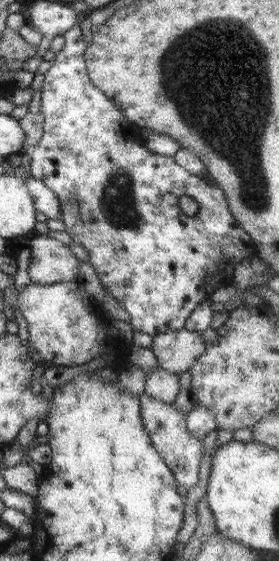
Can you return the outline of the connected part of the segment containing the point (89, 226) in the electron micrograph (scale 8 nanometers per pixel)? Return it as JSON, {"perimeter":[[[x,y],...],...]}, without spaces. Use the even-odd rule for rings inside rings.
{"perimeter":[[[80,24],[69,29],[63,36],[65,39],[64,47],[56,54],[53,65],[46,72],[40,93],[43,136],[38,140],[36,146],[31,146],[23,151],[23,154],[31,157],[30,173],[32,178],[42,181],[44,185],[56,193],[56,197],[61,199],[62,218],[60,220],[65,225],[65,232],[74,239],[74,242],[80,243],[82,247],[88,250],[88,262],[98,272],[103,288],[112,294],[116,301],[122,305],[124,311],[128,313],[130,316],[129,324],[135,331],[142,331],[142,333],[155,336],[170,330],[182,329],[185,327],[190,313],[201,301],[210,299],[216,289],[233,284],[235,265],[242,263],[250,256],[257,255],[255,243],[230,212],[229,203],[223,189],[216,185],[208,185],[203,176],[196,176],[186,171],[174,161],[174,157],[157,155],[148,150],[144,145],[145,141],[142,140],[140,128],[130,123],[122,110],[118,109],[117,105],[114,105],[114,102],[91,82],[85,60],[87,43],[84,42]],[[182,195],[193,197],[198,202],[198,213],[193,217],[188,217],[181,211],[178,199]]]}

